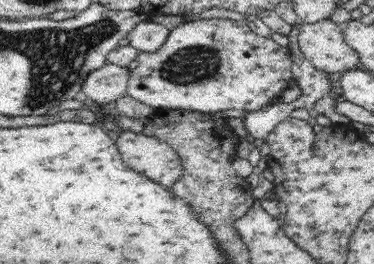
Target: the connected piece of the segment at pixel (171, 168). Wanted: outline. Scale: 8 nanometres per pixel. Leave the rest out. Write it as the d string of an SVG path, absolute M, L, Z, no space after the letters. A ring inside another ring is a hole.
M119 129L115 144L129 168L157 180L167 188L182 176L179 155L165 141L131 129Z

